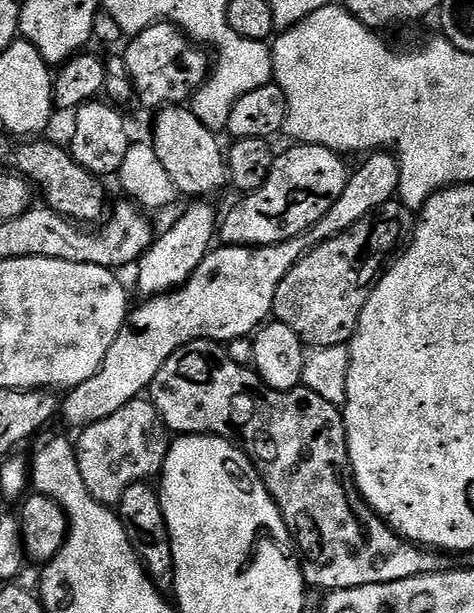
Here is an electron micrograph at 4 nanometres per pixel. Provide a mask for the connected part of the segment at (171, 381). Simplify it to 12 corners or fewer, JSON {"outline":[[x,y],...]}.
{"outline":[[178,347],[169,431],[256,463],[323,592],[449,569],[354,493],[341,407]]}

